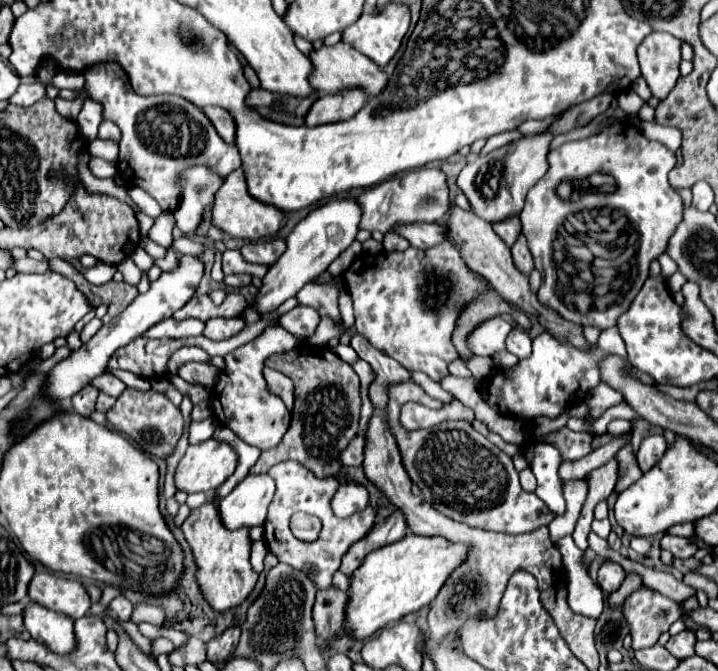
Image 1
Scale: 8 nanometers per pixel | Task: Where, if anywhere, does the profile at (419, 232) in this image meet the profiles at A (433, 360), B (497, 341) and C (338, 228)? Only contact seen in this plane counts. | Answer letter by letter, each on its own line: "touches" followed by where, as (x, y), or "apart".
A: touches (428, 248)
B: apart
C: apart

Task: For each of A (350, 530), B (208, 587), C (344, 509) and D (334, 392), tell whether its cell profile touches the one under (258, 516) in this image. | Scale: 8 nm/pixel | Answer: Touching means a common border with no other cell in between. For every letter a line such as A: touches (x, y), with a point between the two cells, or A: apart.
A: touches (272, 498)
B: touches (224, 526)
C: apart
D: touches (257, 474)

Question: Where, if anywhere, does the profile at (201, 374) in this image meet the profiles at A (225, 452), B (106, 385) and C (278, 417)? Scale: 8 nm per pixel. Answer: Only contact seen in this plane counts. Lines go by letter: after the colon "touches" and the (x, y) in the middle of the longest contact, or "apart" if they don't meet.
A: apart
B: apart
C: touches (217, 380)

